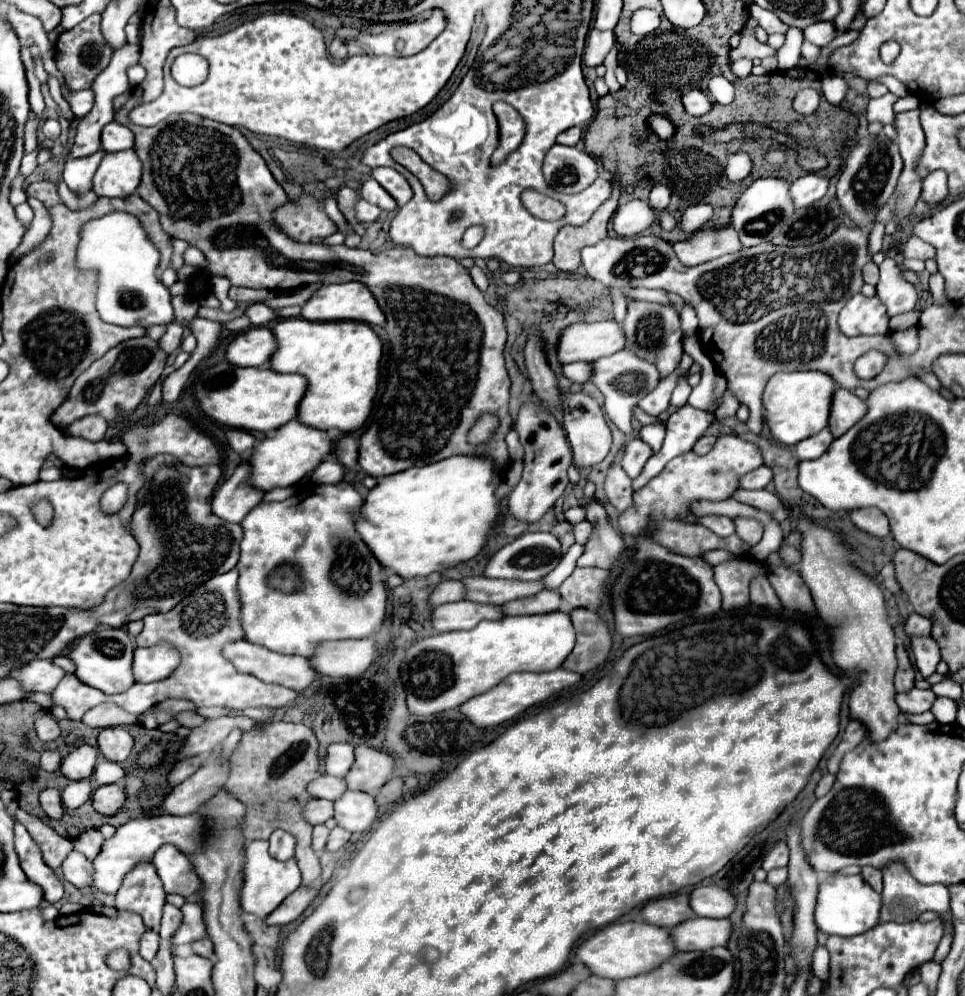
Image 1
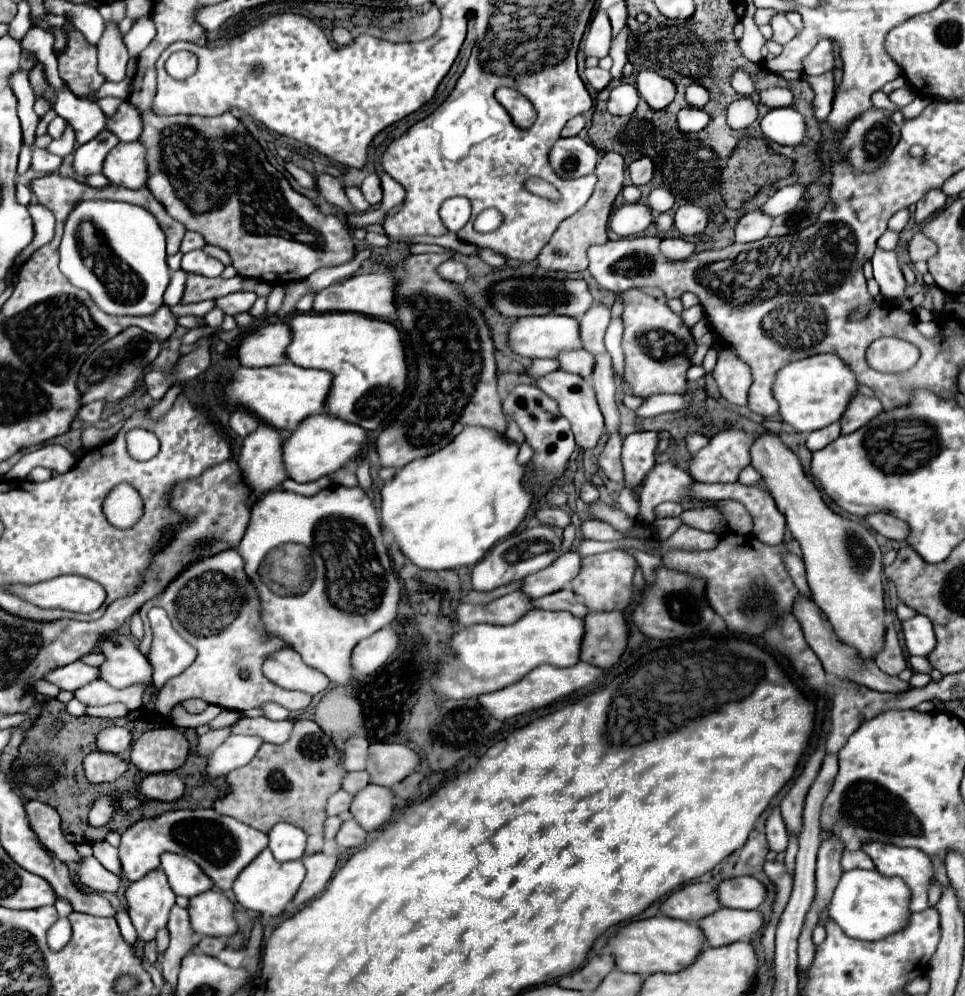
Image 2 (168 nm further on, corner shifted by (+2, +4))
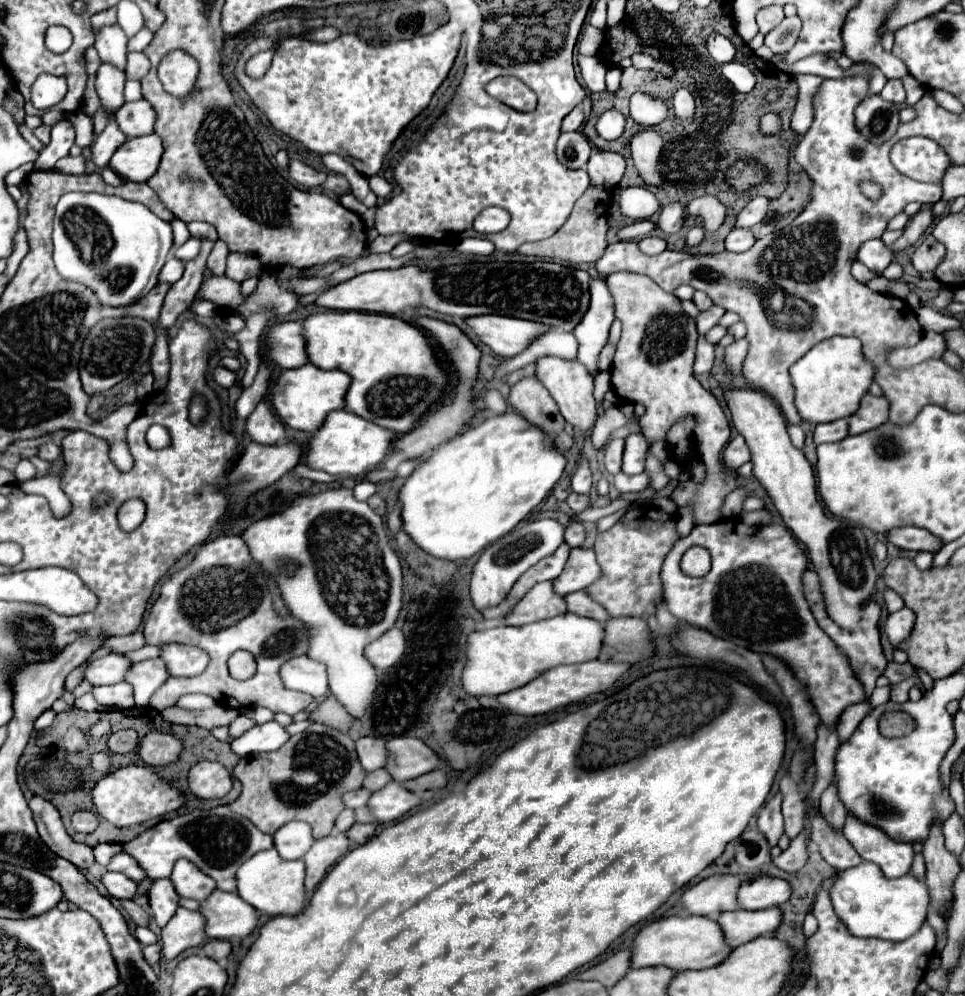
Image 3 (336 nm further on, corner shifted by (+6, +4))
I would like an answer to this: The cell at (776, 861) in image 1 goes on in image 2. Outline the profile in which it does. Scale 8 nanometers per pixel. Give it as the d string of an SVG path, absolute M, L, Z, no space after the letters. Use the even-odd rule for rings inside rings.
M772 808L770 816L766 820L766 840L768 840L770 850L774 850L774 852L786 850L788 836L786 836L786 824L780 816L780 808Z

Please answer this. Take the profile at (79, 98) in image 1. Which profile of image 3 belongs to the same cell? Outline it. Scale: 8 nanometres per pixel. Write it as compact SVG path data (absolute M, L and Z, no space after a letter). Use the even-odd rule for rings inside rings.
M126 80L126 88L124 88L124 100L132 102L132 100L140 100L142 92L140 92L140 82L132 82Z

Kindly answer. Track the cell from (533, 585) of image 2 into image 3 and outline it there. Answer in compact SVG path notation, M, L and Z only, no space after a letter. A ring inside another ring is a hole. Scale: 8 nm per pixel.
M580 546L580 548L572 548L566 568L552 582L552 586L554 586L554 592L564 596L576 590L584 590L594 580L598 580L598 576L600 576L600 568L594 556L594 548Z

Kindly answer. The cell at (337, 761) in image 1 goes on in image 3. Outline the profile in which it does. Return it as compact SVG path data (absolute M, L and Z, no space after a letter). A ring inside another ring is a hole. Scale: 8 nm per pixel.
M364 736L364 738L356 740L356 754L358 754L358 760L360 760L360 764L366 772L378 770L386 762L384 744L386 744L386 740L370 738L370 736Z

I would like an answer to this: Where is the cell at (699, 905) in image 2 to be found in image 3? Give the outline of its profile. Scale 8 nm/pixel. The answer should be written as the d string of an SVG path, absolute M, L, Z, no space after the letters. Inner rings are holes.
M710 876L682 894L682 906L696 916L716 916L726 910L736 910L738 876Z

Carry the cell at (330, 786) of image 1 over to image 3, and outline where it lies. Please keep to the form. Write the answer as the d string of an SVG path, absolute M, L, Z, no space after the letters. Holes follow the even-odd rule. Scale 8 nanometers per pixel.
M380 768L380 770L374 770L374 772L368 772L368 774L366 774L366 778L364 778L364 782L362 782L362 788L370 790L370 792L376 792L376 790L380 790L382 786L386 786L388 782L390 782L390 774Z

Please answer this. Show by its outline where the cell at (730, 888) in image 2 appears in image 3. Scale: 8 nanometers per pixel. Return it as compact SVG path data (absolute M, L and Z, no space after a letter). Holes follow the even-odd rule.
M770 876L744 878L738 888L738 906L754 906L752 910L780 906L788 898L790 898L790 884L782 878Z

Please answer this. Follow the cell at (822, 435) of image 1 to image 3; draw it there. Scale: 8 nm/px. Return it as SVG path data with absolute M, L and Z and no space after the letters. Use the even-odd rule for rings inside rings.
M834 420L828 424L818 424L814 430L814 444L824 444L824 442L838 442L848 436L848 422Z

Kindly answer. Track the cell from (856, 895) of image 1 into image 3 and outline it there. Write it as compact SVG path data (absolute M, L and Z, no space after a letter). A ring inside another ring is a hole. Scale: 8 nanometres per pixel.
M862 862L854 868L836 874L830 888L830 900L834 912L848 928L852 936L858 938L882 938L882 940L906 940L922 926L926 910L930 906L930 896L924 880L916 880L912 874L906 878L886 878L878 864Z

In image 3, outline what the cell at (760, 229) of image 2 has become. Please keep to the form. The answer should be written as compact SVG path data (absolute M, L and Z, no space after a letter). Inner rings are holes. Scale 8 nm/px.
M734 228L726 236L726 250L730 250L730 252L744 252L744 250L752 248L754 242L756 242L756 238L754 238L750 228Z

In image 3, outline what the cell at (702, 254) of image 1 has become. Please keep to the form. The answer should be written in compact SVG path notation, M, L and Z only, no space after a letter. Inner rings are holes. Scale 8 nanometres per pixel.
M648 236L648 238L640 240L638 244L640 244L642 252L644 252L644 254L650 254L650 256L662 254L662 252L666 250L666 240L662 240L662 238L658 238L658 236Z

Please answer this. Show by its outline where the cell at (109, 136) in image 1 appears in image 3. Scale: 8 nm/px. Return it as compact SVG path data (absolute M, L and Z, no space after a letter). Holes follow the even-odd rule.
M138 100L138 102L122 104L114 112L114 118L116 118L120 130L128 138L136 138L136 136L146 136L152 132L156 116L146 100Z

